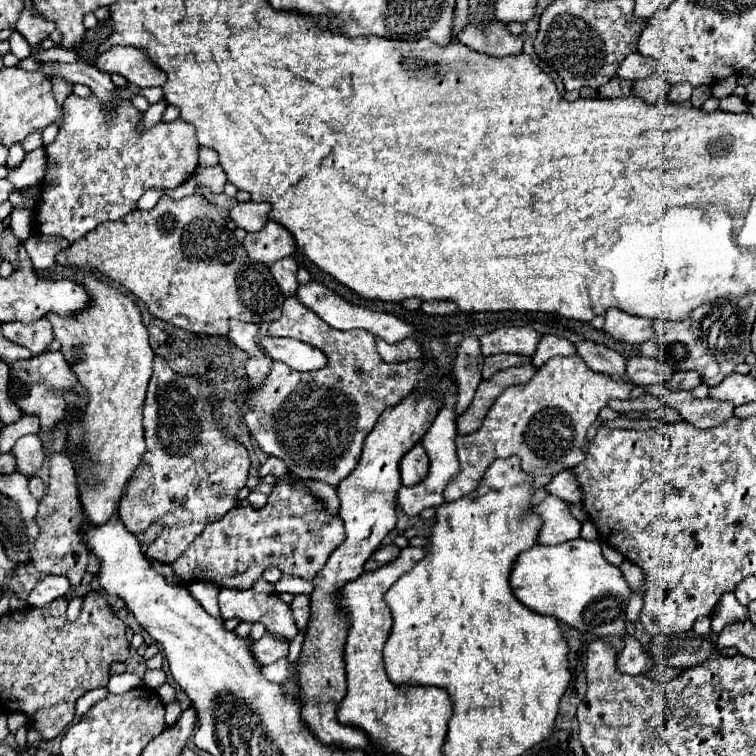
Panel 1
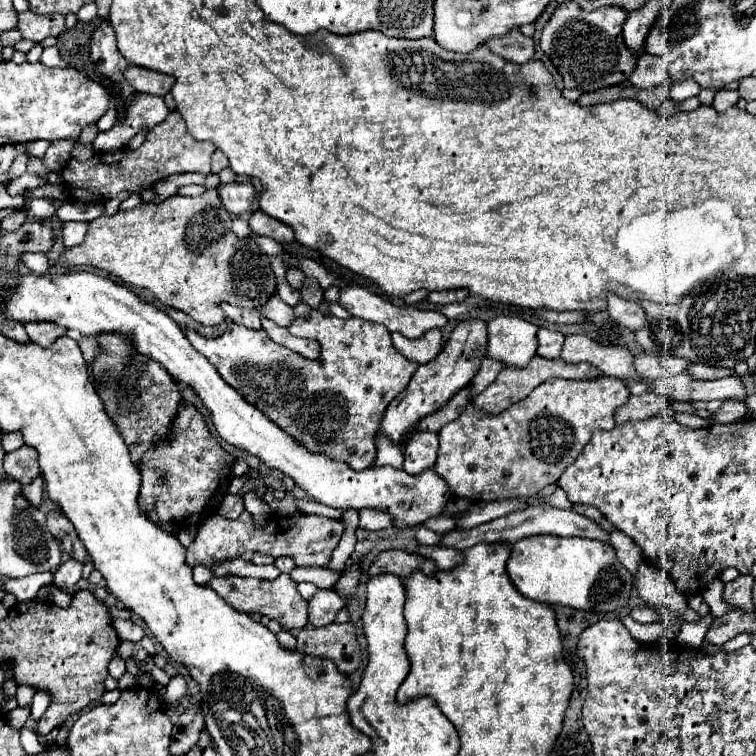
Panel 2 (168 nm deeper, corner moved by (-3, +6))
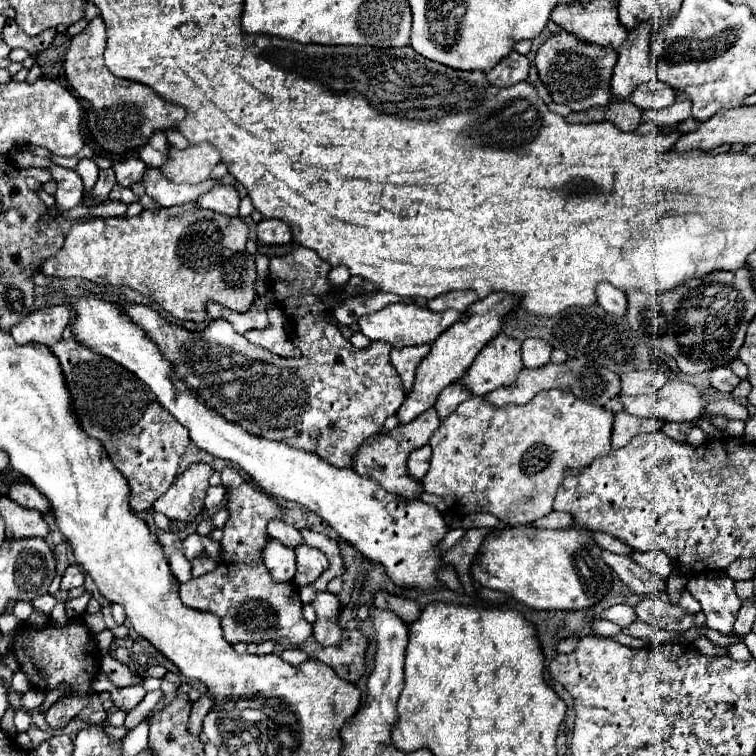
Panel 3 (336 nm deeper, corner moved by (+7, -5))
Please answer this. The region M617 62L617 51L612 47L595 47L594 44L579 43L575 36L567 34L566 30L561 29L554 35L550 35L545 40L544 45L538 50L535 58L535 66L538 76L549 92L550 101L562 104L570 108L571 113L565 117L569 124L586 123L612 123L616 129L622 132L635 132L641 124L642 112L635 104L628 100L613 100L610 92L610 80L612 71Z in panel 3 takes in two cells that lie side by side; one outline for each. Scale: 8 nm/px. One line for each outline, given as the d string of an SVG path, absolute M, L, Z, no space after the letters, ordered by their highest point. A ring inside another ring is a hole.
M561 29L545 40L538 50L535 66L538 76L549 92L550 101L568 106L571 111L585 111L613 101L610 92L612 71L617 62L617 51L612 47L595 47L579 43L575 36Z
M613 100L609 105L590 108L585 111L571 111L565 117L569 124L612 123L622 132L635 132L642 121L641 108L628 100Z

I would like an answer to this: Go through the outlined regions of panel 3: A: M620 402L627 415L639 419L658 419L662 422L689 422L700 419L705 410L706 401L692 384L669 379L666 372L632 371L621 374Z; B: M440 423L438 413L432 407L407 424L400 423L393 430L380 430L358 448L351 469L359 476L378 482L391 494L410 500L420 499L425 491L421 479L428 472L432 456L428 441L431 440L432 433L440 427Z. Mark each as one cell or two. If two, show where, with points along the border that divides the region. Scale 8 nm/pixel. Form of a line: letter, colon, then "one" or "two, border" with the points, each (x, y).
A: two, border (669, 379), (653, 393), (642, 395), (621, 394)
B: two, border (427, 445), (422, 445), (415, 449), (406, 460), (407, 471), (420, 480)

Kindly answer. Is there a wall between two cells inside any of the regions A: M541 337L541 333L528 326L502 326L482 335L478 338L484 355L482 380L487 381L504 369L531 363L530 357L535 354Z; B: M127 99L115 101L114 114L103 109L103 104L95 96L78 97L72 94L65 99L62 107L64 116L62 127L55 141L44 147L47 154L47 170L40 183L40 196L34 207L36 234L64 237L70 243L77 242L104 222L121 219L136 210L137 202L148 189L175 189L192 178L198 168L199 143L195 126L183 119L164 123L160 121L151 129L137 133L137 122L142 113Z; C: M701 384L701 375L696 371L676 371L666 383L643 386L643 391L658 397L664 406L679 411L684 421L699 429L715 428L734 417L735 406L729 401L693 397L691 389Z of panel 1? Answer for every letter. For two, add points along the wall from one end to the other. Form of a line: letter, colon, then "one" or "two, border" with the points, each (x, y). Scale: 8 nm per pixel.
A: two, border (484, 357), (490, 354), (510, 353), (524, 355), (529, 358)
B: one
C: two, border (665, 385), (673, 390), (684, 389), (689, 391)

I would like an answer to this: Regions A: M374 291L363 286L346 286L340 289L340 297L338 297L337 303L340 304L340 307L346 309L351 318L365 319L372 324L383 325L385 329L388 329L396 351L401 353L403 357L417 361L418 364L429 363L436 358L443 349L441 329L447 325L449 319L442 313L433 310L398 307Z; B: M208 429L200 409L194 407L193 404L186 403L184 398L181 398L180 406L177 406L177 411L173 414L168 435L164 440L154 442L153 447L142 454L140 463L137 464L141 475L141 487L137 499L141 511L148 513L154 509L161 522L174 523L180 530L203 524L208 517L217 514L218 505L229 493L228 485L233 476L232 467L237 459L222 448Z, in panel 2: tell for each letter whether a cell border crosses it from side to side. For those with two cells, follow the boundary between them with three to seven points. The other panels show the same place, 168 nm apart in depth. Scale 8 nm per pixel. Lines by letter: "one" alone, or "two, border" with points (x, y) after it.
A: two, border (440, 329), (430, 328), (415, 338), (409, 338), (397, 331), (390, 333)
B: one

